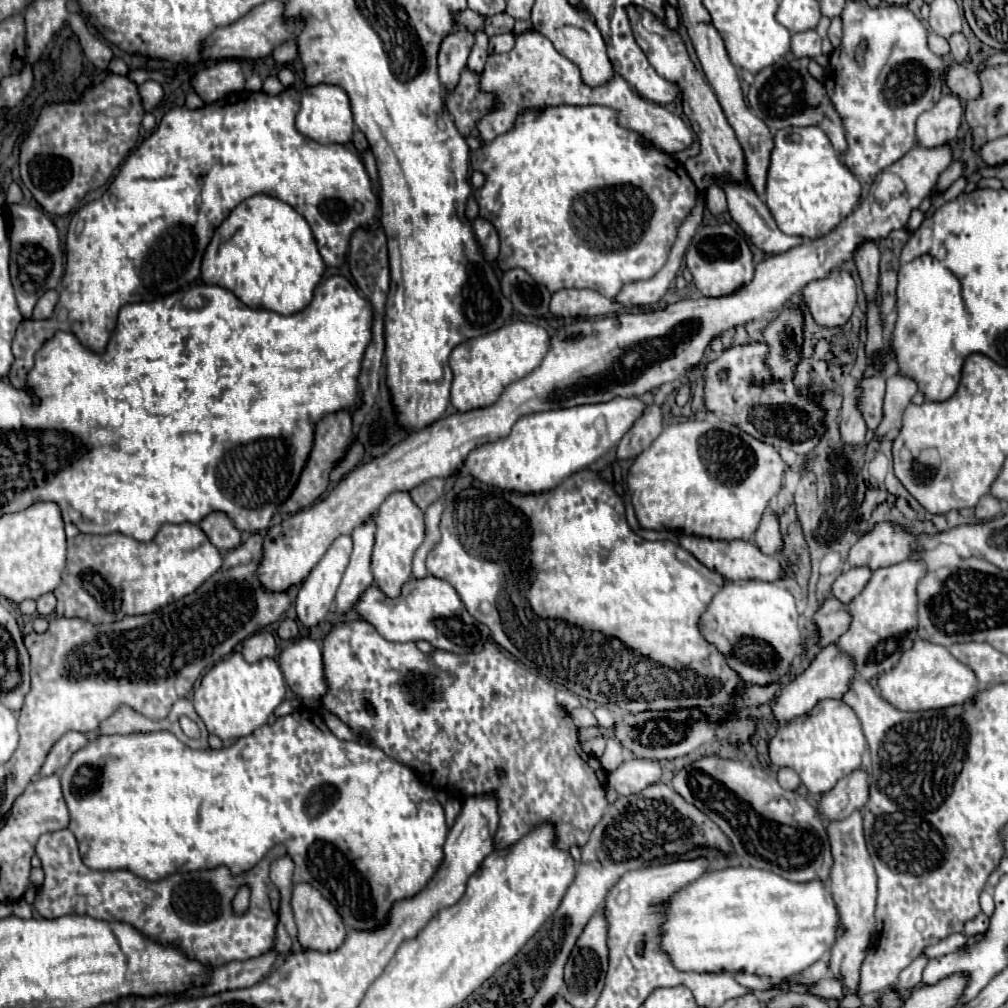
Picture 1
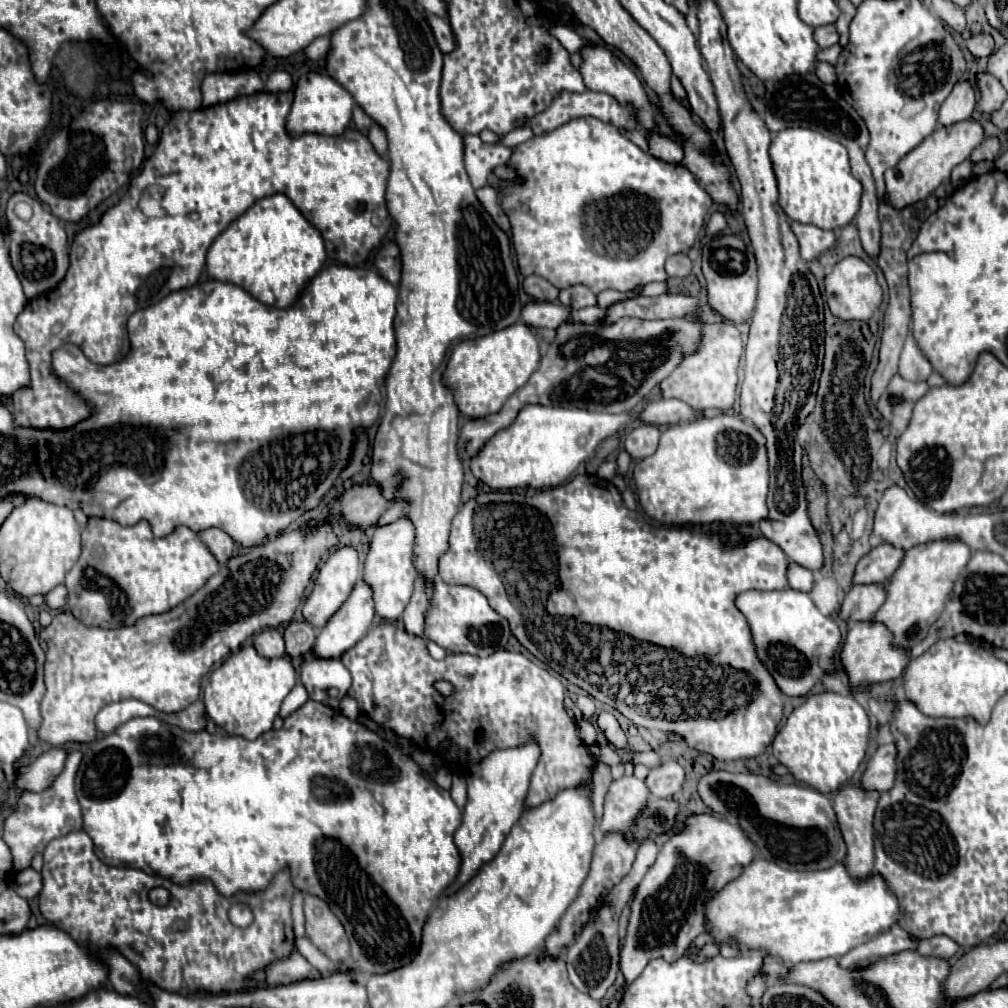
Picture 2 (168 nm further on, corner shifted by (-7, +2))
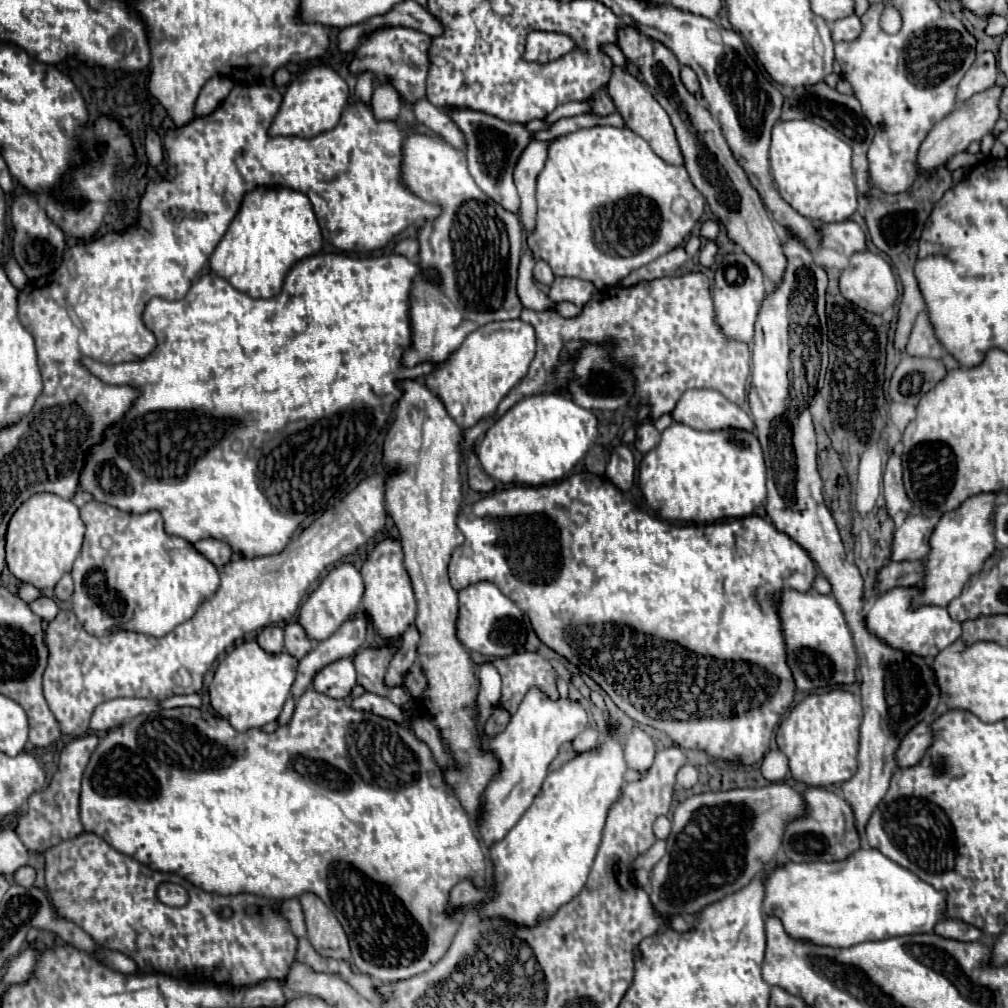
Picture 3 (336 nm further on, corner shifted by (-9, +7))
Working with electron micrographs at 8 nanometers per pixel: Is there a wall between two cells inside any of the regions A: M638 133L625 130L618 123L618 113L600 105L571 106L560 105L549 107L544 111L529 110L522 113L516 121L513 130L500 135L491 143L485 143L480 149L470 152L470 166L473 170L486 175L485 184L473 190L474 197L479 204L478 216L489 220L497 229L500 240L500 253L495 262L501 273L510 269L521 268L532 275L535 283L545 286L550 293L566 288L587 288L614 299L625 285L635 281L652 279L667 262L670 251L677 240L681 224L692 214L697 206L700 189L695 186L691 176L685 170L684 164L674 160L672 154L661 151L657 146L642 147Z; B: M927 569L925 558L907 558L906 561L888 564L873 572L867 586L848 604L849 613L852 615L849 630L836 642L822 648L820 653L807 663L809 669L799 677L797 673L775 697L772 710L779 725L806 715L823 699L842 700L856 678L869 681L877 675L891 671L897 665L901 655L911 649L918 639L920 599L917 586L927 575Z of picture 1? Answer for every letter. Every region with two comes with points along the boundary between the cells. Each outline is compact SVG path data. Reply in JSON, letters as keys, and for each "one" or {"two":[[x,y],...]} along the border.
{"A":"one","B":{"two":[[836,641],[842,650],[855,658],[855,666],[859,676]]}}

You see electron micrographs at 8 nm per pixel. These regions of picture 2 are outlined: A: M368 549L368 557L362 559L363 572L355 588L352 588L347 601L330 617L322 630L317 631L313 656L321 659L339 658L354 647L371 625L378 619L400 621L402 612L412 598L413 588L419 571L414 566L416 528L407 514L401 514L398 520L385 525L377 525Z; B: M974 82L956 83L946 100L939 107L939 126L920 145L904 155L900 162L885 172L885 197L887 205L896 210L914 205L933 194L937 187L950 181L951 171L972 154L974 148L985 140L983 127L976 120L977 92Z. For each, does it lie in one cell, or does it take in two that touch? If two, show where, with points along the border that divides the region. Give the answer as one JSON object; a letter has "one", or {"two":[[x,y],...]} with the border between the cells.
{"A":{"two":[[363,577],[372,591],[376,617]]},"B":{"two":[[974,117],[959,120],[954,124],[939,126]]}}

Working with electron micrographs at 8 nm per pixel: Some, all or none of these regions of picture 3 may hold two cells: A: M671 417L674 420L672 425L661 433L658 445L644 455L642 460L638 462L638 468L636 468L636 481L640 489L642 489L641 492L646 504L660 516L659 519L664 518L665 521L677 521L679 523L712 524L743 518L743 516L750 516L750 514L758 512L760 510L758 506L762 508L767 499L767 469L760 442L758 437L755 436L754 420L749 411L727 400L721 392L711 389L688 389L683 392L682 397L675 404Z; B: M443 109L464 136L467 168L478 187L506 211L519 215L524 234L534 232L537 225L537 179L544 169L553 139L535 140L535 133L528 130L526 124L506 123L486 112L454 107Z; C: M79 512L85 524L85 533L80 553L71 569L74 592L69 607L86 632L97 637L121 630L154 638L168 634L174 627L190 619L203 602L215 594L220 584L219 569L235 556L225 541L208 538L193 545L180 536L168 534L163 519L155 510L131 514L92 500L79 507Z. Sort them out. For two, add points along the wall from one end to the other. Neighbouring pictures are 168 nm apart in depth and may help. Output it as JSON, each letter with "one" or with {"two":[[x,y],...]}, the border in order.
{"A":{"two":[[674,421],[680,421],[698,430],[736,428],[754,431]]},"B":{"two":[[533,138],[521,152],[513,167],[513,181],[520,198],[518,213]]},"C":{"two":[[194,545],[193,547],[218,569]]}}

